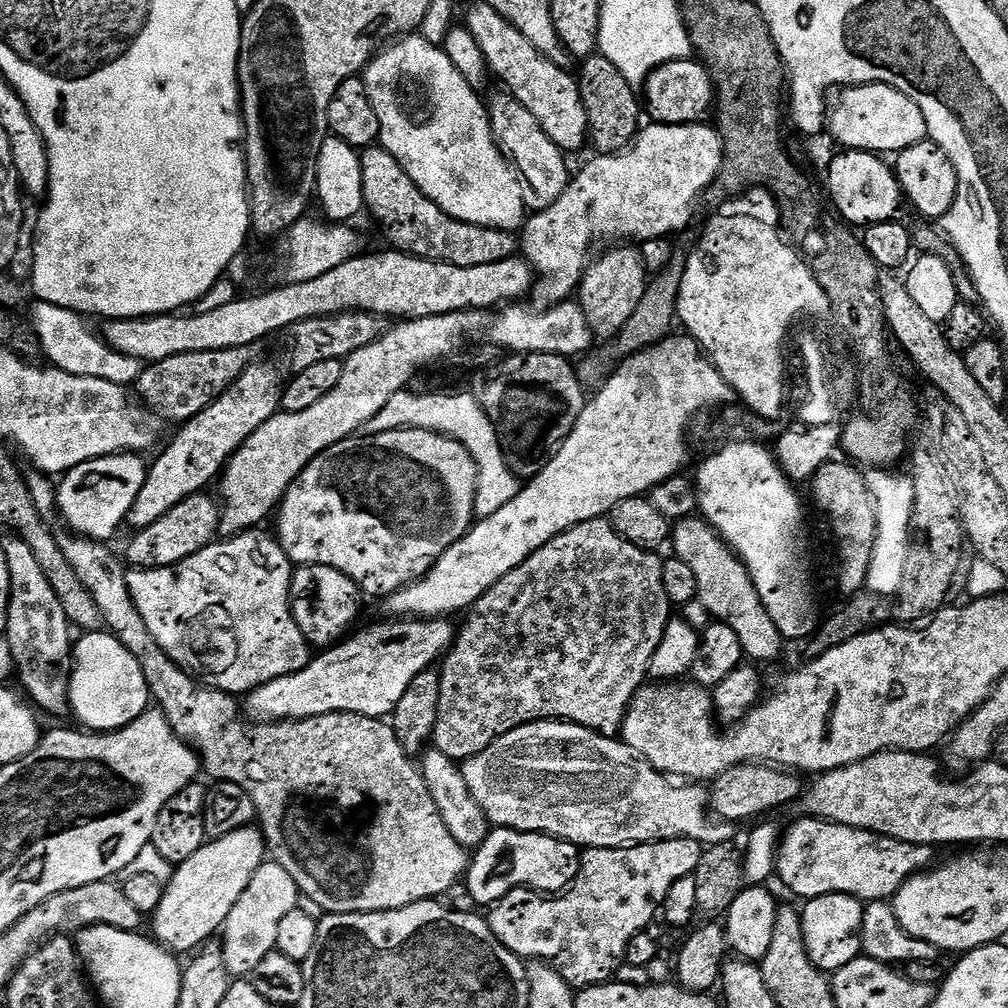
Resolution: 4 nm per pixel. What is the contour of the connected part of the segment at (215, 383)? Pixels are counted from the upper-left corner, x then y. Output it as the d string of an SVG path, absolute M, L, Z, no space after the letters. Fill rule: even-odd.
M260 341L248 346L230 347L228 350L195 351L194 354L171 355L170 358L160 359L158 363L148 364L140 373L134 388L138 390L143 403L165 421L183 422L196 417L205 408L212 405L241 377L250 365L259 363L267 345Z

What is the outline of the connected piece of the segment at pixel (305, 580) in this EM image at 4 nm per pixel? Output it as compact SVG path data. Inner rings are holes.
M306 564L295 569L292 578L292 612L304 637L313 646L332 646L345 639L353 631L352 623L360 616L360 599L360 585L330 566Z

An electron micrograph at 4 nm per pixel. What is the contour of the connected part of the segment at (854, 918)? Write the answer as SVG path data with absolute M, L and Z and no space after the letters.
M846 894L814 896L802 908L804 945L812 964L825 974L837 972L846 962L854 962L862 955L860 935L864 925L865 901Z

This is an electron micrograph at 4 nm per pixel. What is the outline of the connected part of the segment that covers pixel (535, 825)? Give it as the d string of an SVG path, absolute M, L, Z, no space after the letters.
M537 720L534 724L524 724L520 728L510 730L510 734L498 738L490 746L486 746L486 750L482 750L477 756L468 757L462 771L472 795L482 806L489 821L497 828L513 828L519 832L544 832L547 836L581 845L585 849L627 848L634 844L650 844L653 840L673 840L674 838L690 838L701 842L713 839L711 838L713 817L710 815L710 792L709 789L704 789L707 787L703 783L673 778L667 772L660 772L650 761L639 756L633 748L629 748L623 739L604 736L601 732L583 728L581 724L563 720Z

